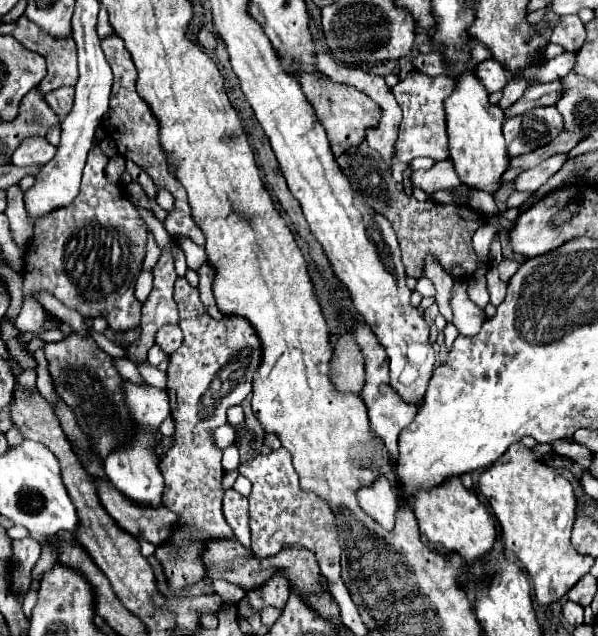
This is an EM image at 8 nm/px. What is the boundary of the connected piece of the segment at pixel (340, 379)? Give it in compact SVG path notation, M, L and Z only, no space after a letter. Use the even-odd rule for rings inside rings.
M345 333L335 341L329 377L335 389L339 389L339 393L361 393L365 385L363 355L359 347L353 343L351 333Z

